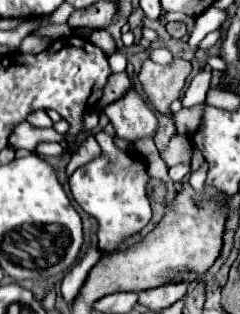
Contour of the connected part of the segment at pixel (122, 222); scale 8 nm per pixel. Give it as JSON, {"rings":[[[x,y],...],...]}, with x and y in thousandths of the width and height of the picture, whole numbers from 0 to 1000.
{"rings":[[[408,420],[400,452],[425,471],[417,503],[367,516],[358,529],[325,535],[292,561],[292,605],[300,605],[300,624],[325,643],[325,656],[358,682],[392,688],[417,720],[475,720],[475,745],[492,758],[483,771],[500,771],[508,752],[567,745],[633,694],[625,637],[617,637],[617,611],[608,611],[617,580],[625,580],[617,522],[600,510],[550,503],[533,484],[500,478],[475,459],[475,433],[458,433],[442,420]]]}

